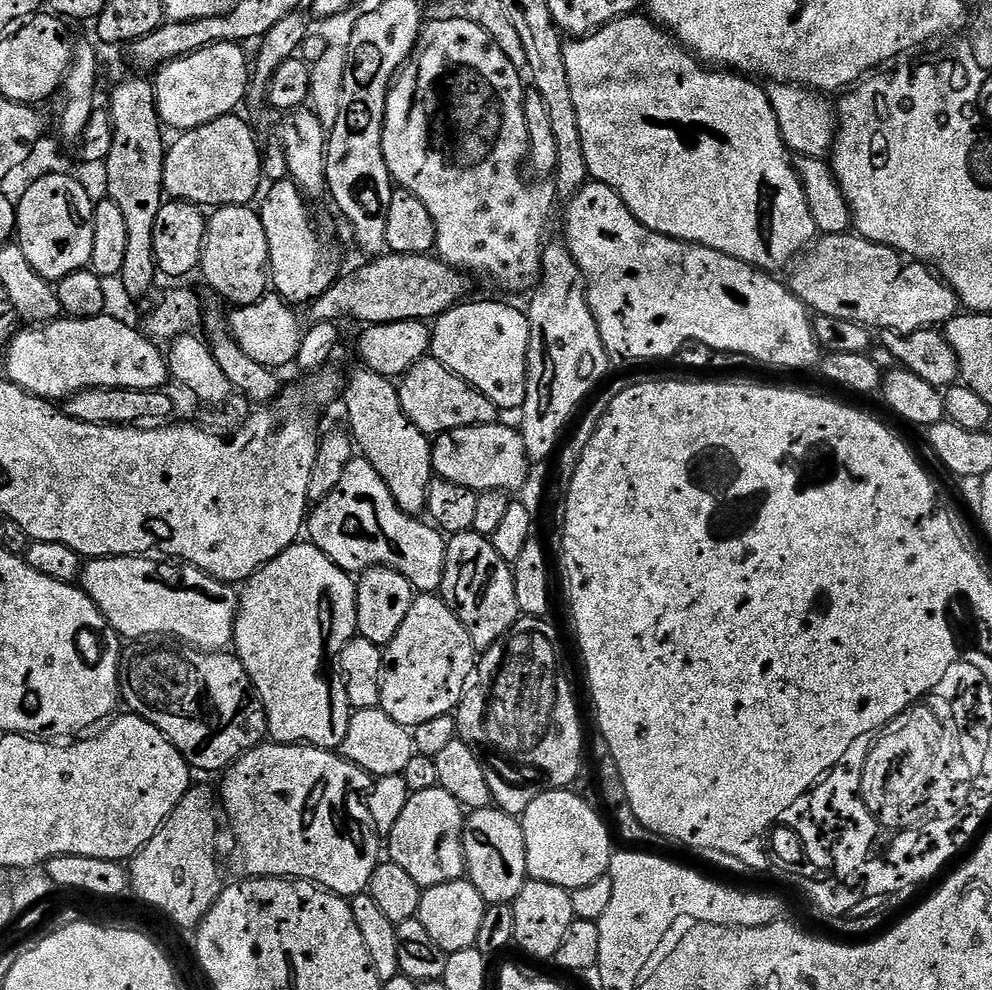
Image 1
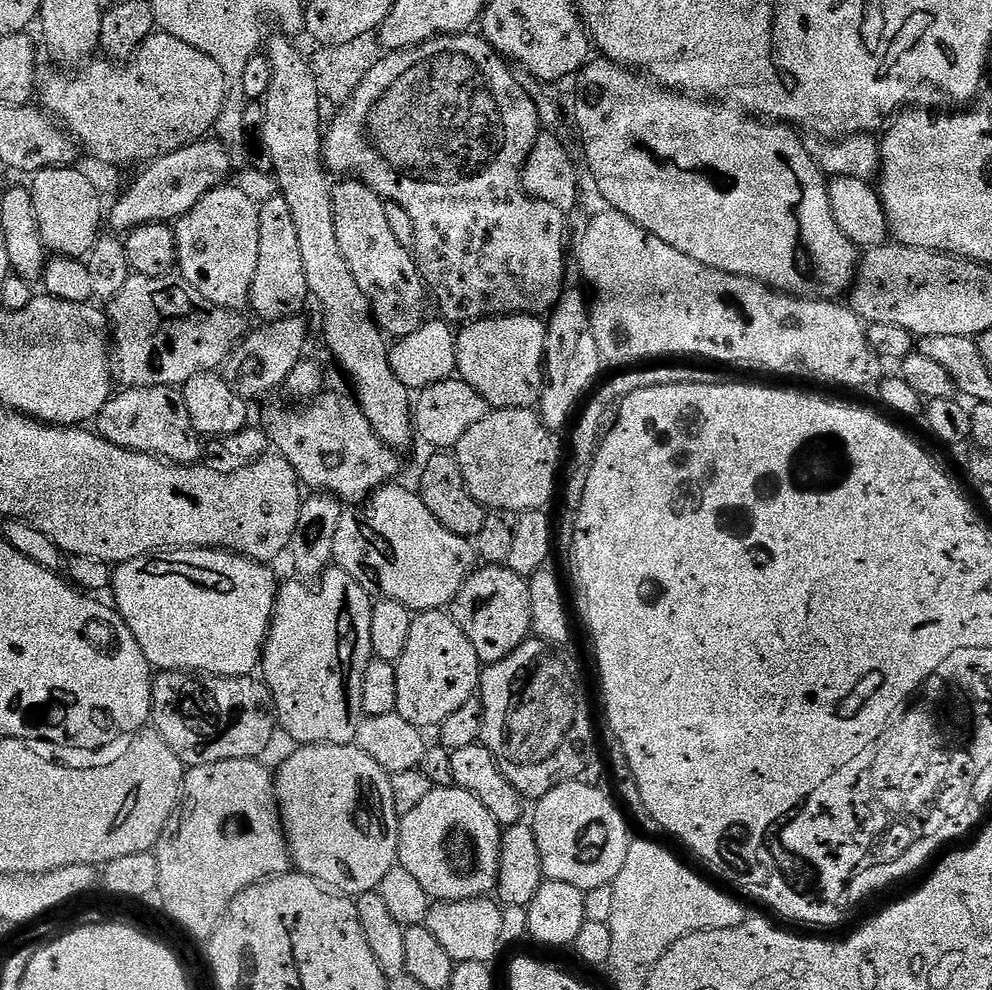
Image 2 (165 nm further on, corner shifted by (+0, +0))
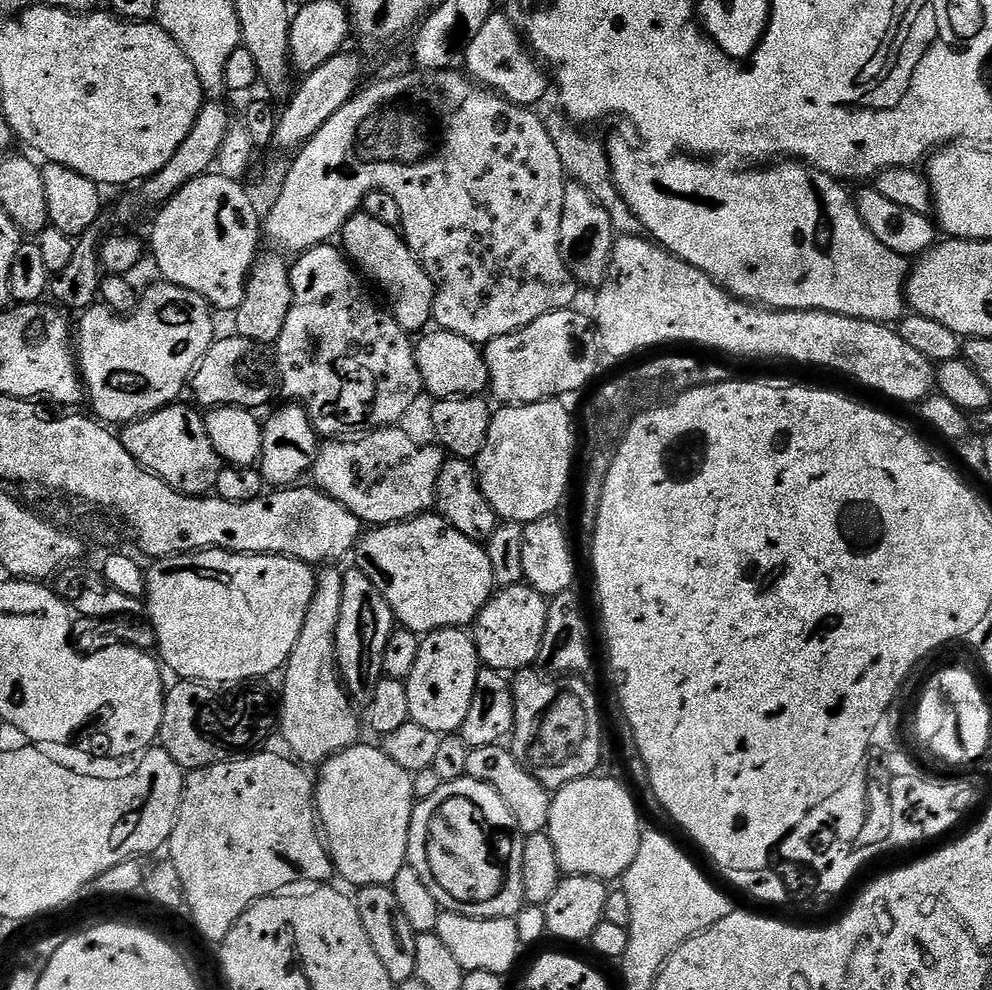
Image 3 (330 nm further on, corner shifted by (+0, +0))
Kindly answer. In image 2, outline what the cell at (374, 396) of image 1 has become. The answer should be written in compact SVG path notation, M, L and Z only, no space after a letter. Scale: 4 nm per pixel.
M269 35L266 40L266 55L270 62L270 90L266 90L262 101L264 121L260 124L260 140L268 151L265 152L267 159L272 161L272 170L280 187L279 195L286 198L286 206L290 206L290 214L294 217L294 230L298 230L298 250L302 253L302 270L306 270L308 291L320 303L320 312L324 315L324 340L328 343L333 358L340 363L341 370L352 379L351 391L354 399L378 438L382 438L382 442L386 442L389 448L401 450L400 448L414 440L414 400L410 390L402 386L402 382L398 382L394 375L394 370L390 370L389 341L372 316L372 305L368 303L366 294L362 294L358 282L354 282L354 274L350 274L346 258L342 258L342 246L338 246L338 230L334 230L333 185L328 184L330 173L324 167L324 132L320 114L322 95L316 73L313 66L304 61L289 37L275 35Z

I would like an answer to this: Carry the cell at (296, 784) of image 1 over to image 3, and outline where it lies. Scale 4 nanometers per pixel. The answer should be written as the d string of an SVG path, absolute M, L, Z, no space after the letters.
M357 742L354 747L348 748L344 752L339 752L331 760L324 761L319 765L317 775L314 780L314 791L316 793L316 815L318 817L319 827L322 829L322 839L328 849L328 855L332 857L332 866L337 877L341 876L348 884L356 884L357 889L369 888L375 884L387 884L389 886L394 882L394 878L398 878L398 870L406 867L408 862L408 835L410 834L410 818L412 810L417 803L414 794L414 786L412 785L413 773L402 770L402 766L398 766L398 762L390 762L390 758L384 752L383 747L372 744L364 744L365 742Z

